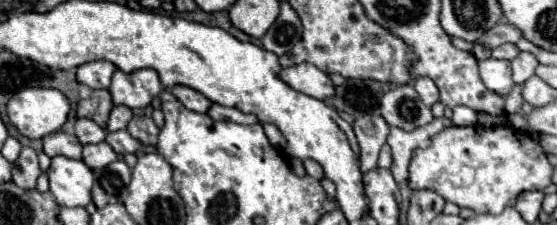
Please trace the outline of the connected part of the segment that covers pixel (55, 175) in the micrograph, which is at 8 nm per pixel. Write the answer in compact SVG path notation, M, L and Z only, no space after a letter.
M52 157L52 165L46 171L50 179L50 193L58 205L64 207L86 207L90 203L90 189L94 175L80 159Z

